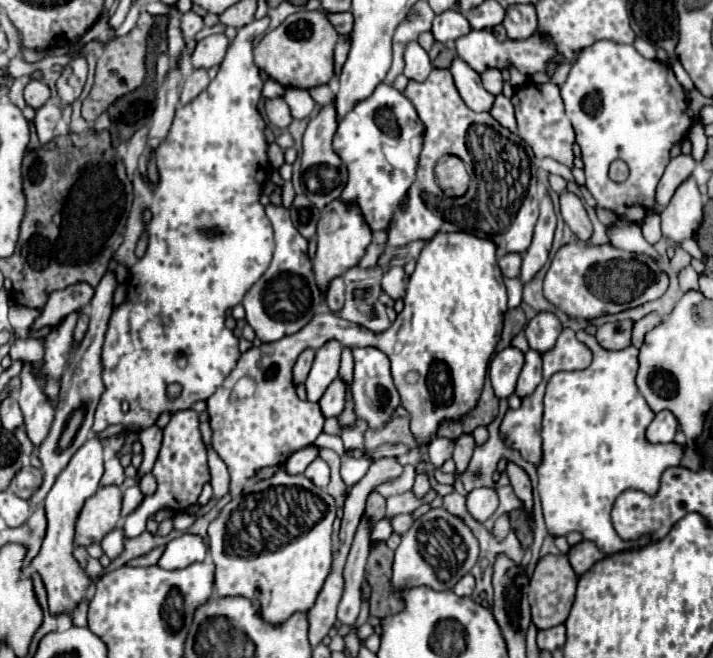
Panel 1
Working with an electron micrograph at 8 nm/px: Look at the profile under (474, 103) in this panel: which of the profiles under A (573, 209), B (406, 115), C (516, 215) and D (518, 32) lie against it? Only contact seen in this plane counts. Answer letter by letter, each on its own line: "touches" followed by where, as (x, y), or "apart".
A: apart
B: apart
C: touches (462, 98)
D: apart

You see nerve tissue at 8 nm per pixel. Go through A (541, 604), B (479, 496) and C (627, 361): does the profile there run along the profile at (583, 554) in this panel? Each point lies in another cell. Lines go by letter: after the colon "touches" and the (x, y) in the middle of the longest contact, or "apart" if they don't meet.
A: touches (570, 566)
B: apart
C: touches (597, 546)

